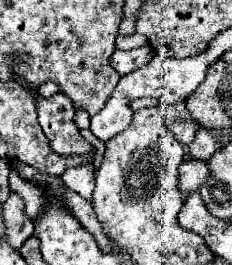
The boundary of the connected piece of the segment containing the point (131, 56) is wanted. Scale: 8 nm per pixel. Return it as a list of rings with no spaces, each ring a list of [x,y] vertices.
[[[147,43],[147,45],[139,47],[139,49],[131,49],[131,51],[115,51],[111,55],[111,65],[123,77],[123,75],[147,65],[153,59],[153,55],[155,55],[155,51]]]

